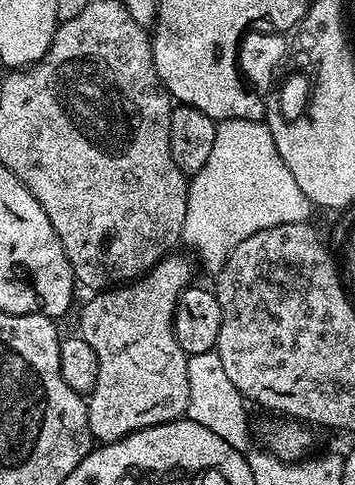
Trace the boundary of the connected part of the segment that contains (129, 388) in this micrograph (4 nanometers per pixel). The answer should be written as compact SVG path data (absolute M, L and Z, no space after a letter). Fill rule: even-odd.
M171 255L162 258L151 267L148 272L143 273L141 277L129 282L123 283L117 287L111 287L105 291L98 291L93 294L94 297L82 309L82 314L78 317L77 332L88 343L88 347L92 347L92 351L96 351L96 359L98 360L98 374L96 375L96 383L94 389L88 395L86 401L86 414L88 415L88 427L90 428L91 438L95 442L105 443L108 441L119 441L122 437L126 437L129 433L135 433L141 429L147 429L153 425L163 425L169 421L177 421L185 414L188 407L189 383L188 383L188 355L180 347L180 343L174 334L174 312L178 306L180 295L191 284L190 281L190 261L189 256L178 257L179 255Z

